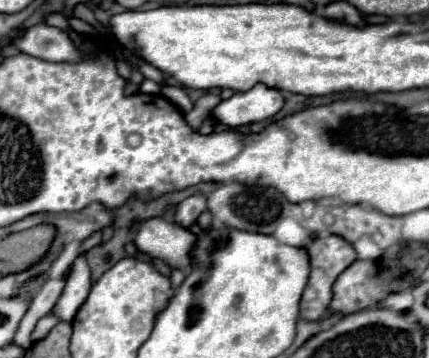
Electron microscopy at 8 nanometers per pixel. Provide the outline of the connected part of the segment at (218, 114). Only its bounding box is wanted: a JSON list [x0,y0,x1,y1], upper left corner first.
[210,84,284,128]

